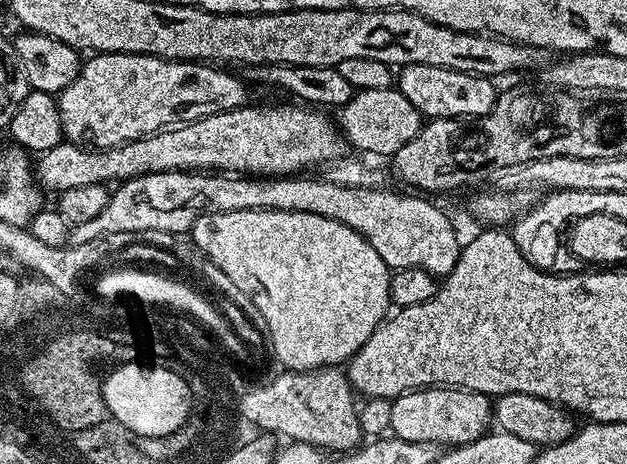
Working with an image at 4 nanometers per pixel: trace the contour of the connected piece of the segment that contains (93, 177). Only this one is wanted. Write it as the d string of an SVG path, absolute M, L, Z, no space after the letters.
M287 102L291 104L275 104L272 108L251 108L252 106L244 106L242 108L234 108L228 112L218 112L212 116L206 116L200 120L190 120L188 124L172 126L164 131L155 132L152 136L142 136L139 140L130 140L128 144L122 144L116 148L93 148L81 144L72 144L64 142L53 146L53 150L42 153L37 160L37 180L44 189L53 191L53 194L64 192L65 190L73 190L73 186L89 186L90 184L110 185L111 180L114 182L122 182L124 180L132 180L135 176L144 176L146 172L177 172L180 170L218 170L223 174L250 174L255 178L280 178L292 174L306 173L306 168L311 168L314 164L330 165L336 160L342 160L345 155L345 141L343 133L336 121L331 120L326 111L320 110L314 106L304 106L299 102Z

